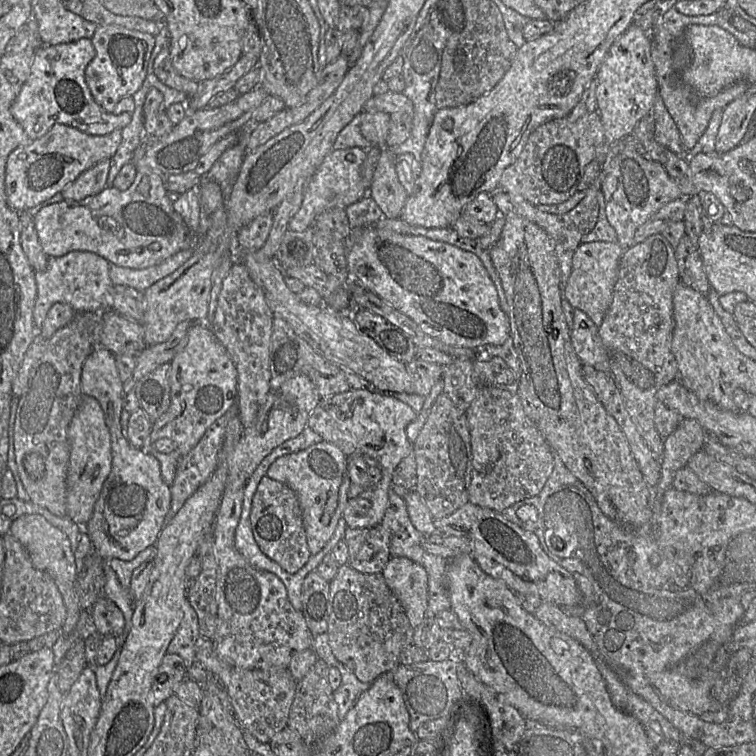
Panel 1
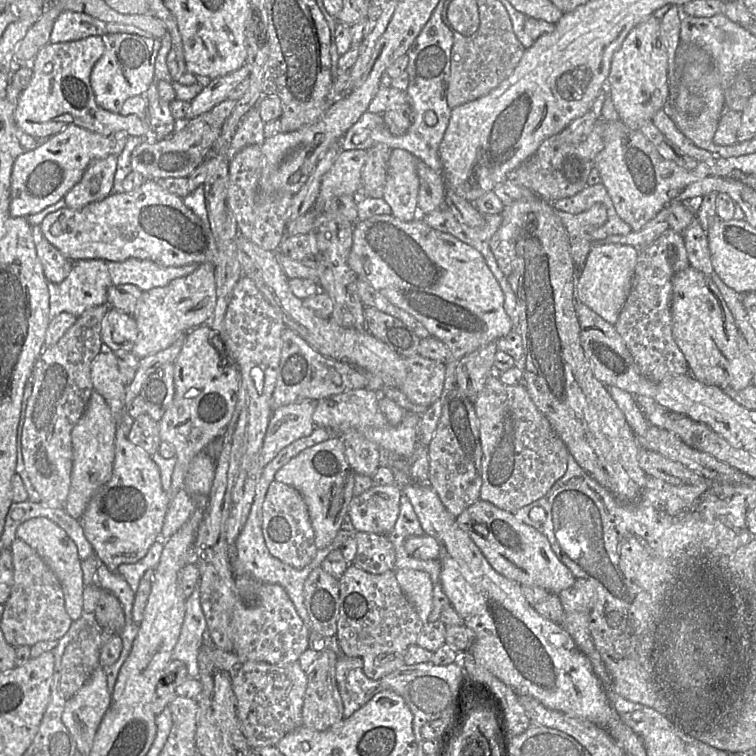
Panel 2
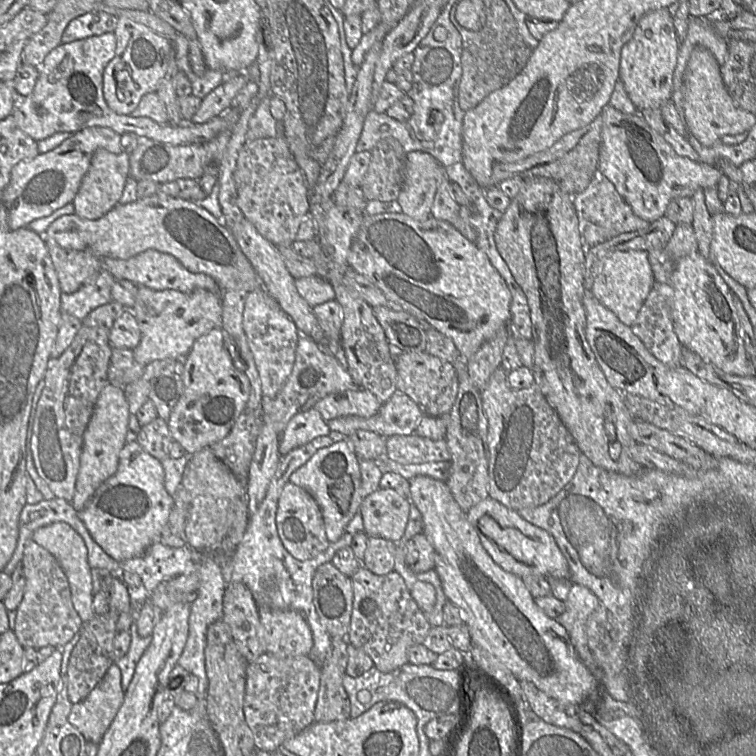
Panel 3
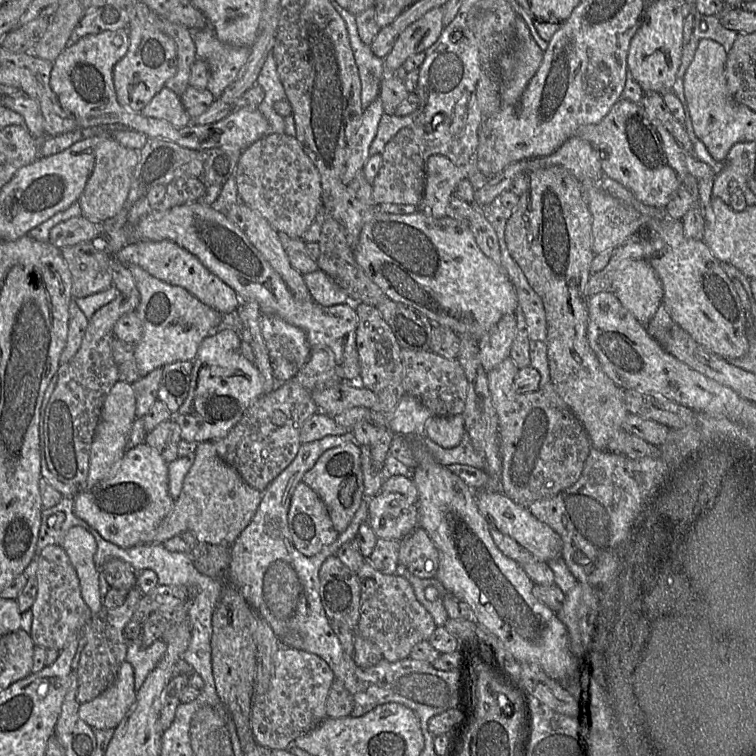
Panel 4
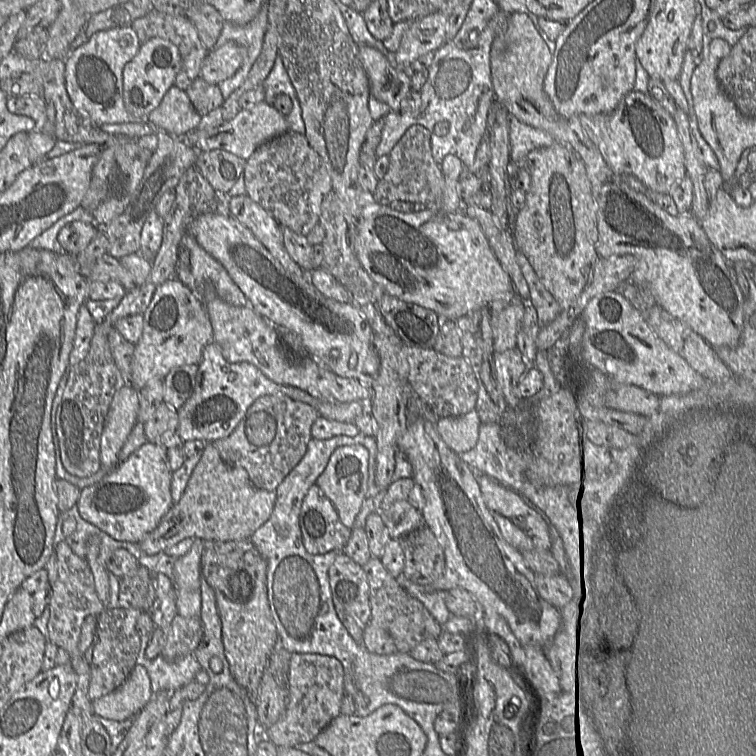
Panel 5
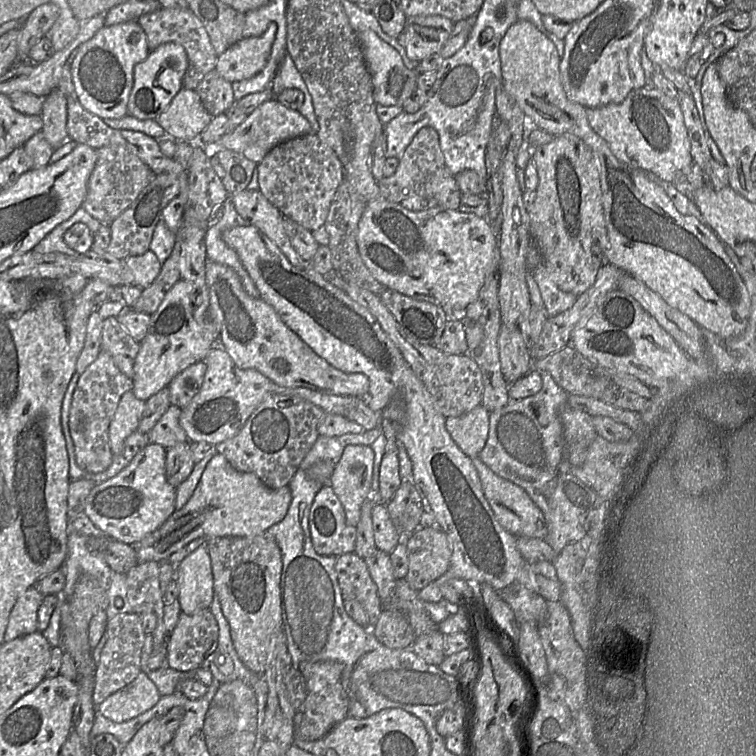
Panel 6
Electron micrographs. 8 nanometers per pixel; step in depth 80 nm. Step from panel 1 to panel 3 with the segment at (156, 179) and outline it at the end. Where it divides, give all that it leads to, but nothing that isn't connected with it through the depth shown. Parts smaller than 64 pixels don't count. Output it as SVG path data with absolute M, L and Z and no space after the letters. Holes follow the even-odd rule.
M161 191L134 202L119 203L99 219L86 219L75 213L60 216L49 225L46 234L65 249L87 251L102 259L128 259L154 249L174 256L193 273L211 276L222 290L249 293L263 289L228 227L193 201L170 197Z

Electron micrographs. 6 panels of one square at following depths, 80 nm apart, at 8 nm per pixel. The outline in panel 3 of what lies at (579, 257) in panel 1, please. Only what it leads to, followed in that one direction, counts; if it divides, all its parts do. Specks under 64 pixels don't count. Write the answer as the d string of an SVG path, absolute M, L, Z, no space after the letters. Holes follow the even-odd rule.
M615 251L604 259L601 272L594 279L590 292L623 324L631 327L654 282L654 274L646 251Z

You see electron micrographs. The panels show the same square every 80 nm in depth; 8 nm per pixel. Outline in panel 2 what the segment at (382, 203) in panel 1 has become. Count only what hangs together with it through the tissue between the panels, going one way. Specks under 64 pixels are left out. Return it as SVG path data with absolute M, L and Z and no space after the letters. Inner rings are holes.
M403 149L392 150L388 161L382 199L390 206L391 215L405 222L415 221L420 216L417 172L420 162L420 159Z

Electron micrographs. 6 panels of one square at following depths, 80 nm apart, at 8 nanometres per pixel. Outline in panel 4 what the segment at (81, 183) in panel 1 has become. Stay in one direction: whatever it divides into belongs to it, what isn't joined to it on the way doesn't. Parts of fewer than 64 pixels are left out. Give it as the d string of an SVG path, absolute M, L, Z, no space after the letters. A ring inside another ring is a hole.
M112 137L104 139L96 147L94 168L77 202L84 217L94 223L105 223L123 213L127 207L133 175L139 161L138 152L122 146Z

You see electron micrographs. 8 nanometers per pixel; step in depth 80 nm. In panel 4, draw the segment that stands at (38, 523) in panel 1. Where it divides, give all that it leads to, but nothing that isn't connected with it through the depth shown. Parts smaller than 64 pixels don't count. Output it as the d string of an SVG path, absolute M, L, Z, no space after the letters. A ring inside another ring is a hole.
M75 526L65 533L60 546L75 569L81 596L94 616L103 609L100 589L101 570L94 562L97 541L89 531Z

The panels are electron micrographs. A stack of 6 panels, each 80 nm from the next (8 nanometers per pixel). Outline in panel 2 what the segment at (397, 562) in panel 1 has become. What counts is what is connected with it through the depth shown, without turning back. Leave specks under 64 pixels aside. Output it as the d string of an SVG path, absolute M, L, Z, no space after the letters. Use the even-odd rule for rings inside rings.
M395 569L399 586L421 621L428 622L433 605L433 585L429 574L414 569Z

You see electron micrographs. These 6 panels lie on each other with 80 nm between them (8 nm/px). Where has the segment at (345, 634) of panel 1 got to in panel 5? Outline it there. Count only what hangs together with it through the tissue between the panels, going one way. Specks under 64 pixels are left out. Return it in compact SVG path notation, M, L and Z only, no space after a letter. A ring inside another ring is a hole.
M371 557L363 566L369 583L371 619L368 624L379 626L391 635L396 652L409 653L418 643L428 638L438 638L442 626L431 616L424 605L409 595L382 564L380 558Z

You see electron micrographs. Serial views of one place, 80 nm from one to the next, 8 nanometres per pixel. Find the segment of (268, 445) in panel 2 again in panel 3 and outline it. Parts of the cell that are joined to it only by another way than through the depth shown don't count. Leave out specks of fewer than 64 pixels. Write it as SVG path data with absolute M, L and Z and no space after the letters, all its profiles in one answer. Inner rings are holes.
M315 408L299 412L289 421L281 433L279 452L281 456L284 456L294 448L307 444L317 437L326 436L331 432L328 422Z

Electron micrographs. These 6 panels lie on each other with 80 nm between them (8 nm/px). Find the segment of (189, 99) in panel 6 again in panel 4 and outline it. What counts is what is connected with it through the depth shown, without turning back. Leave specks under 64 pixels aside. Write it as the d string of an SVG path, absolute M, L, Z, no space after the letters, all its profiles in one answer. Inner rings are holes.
M163 88L139 114L144 118L164 122L176 129L193 124L193 120L182 105L180 96L167 88Z

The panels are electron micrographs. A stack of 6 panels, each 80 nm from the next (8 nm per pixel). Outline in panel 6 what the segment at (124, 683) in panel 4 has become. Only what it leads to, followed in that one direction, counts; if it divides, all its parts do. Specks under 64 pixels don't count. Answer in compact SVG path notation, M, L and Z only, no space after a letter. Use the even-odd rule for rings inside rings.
M142 670L134 681L108 696L96 708L107 719L121 723L152 709L160 698L156 685Z

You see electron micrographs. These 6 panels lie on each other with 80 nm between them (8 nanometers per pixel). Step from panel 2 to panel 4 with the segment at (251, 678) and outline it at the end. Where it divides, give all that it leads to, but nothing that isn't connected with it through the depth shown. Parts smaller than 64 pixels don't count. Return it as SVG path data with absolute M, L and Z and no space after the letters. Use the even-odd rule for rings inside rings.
M280 648L267 691L256 695L254 686L250 723L255 742L270 750L288 750L297 738L327 718L326 699L334 679L330 666L317 655Z

